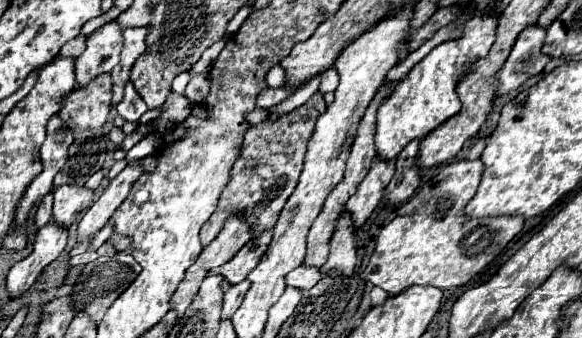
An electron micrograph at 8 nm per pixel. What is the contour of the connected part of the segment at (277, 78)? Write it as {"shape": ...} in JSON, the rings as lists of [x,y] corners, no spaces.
{"shape":[[[273,66],[266,75],[266,82],[269,87],[278,88],[285,85],[285,71],[281,66]]]}

